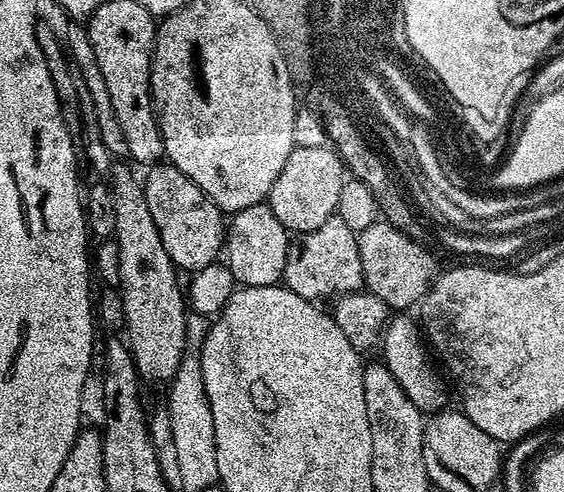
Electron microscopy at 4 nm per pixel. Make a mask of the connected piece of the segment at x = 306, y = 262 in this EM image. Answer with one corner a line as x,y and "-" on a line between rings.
338,215
325,219
321,227
298,234
288,244
282,284
306,301
315,301
319,297
338,299
343,294
357,293
364,288
359,239
352,229
345,227
345,219

